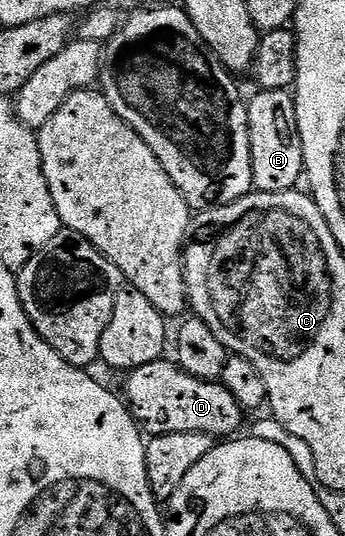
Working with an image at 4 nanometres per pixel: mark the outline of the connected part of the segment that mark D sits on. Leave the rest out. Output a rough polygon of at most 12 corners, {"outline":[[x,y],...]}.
{"outline":[[172,359],[127,374],[123,400],[149,438],[239,434],[220,381]]}

